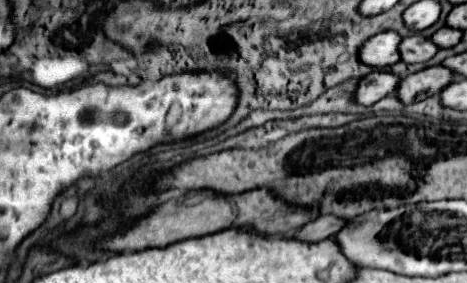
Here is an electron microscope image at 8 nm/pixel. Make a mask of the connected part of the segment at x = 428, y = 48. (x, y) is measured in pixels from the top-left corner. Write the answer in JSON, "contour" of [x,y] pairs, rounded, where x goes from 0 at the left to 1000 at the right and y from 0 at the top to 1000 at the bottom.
{"contour":[[[884,120],[876,134],[863,134],[859,163],[854,163],[854,184],[859,184],[859,212],[872,219],[872,226],[884,226],[884,219],[914,219],[923,212],[931,191],[936,191],[936,163],[901,127],[901,120]]]}

